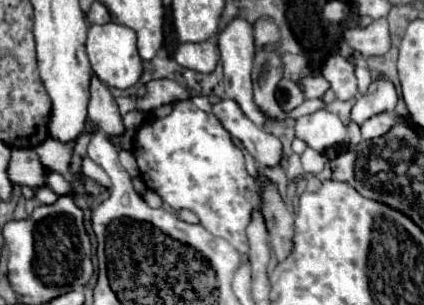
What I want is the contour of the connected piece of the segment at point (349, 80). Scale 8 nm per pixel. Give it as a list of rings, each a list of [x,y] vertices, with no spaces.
[[[331,55],[331,57],[325,61],[321,73],[323,73],[323,77],[331,83],[331,89],[335,91],[337,99],[347,101],[347,99],[351,99],[351,97],[357,95],[355,67],[353,67],[347,59],[343,59],[343,57],[339,57],[339,55]]]

